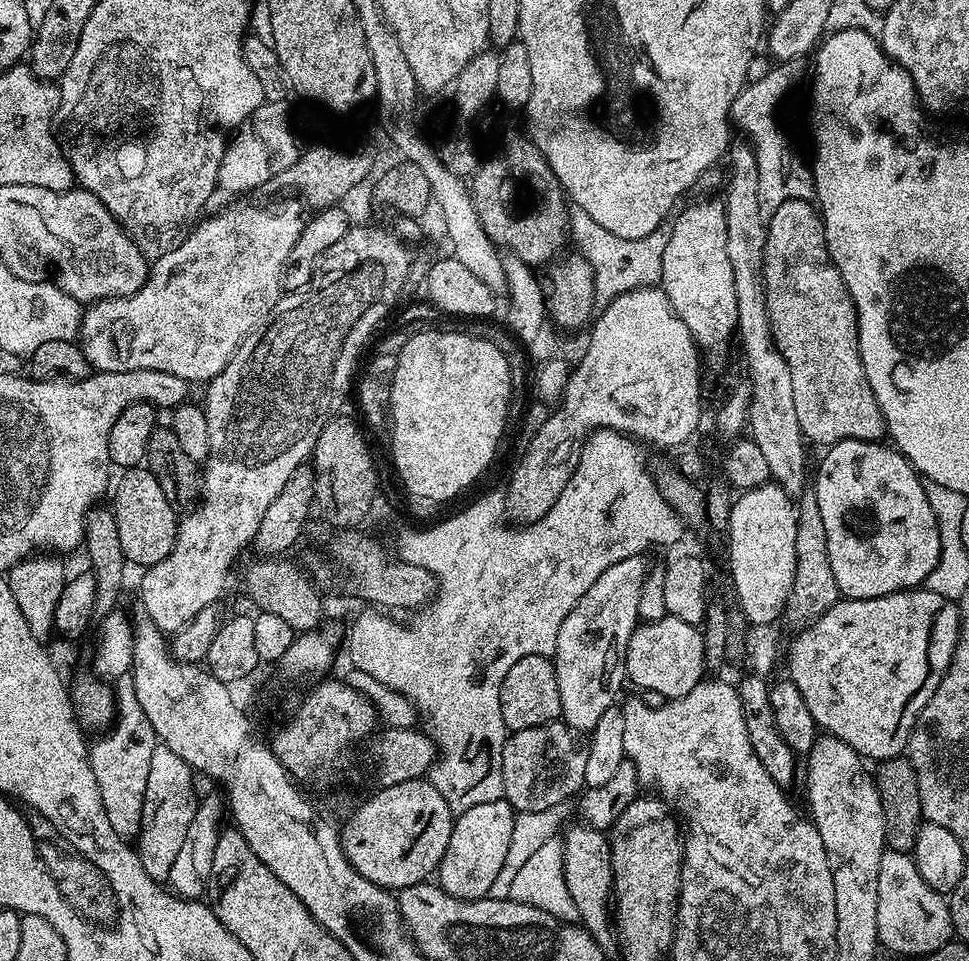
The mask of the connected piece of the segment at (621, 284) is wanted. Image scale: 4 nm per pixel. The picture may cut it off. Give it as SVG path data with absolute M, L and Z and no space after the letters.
M579 210L570 216L570 236L578 247L579 255L585 256L596 275L596 294L601 301L607 302L626 294L635 288L651 288L659 285L662 274L662 253L666 251L666 242L670 242L671 227L661 226L654 229L646 238L631 240L618 238L610 230L602 230L590 214Z

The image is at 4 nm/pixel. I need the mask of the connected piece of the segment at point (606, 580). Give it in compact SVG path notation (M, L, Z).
M643 555L631 556L604 571L598 577L598 582L582 594L578 606L566 614L566 622L562 622L562 630L558 632L558 646L554 663L556 667L558 694L561 700L560 715L565 724L577 733L591 733L594 726L598 726L598 718L606 714L617 703L616 695L620 687L626 684L624 663L626 662L626 650L632 637L632 632L638 626L640 615L638 614L638 598L642 595L644 577L650 571L650 564L644 561Z

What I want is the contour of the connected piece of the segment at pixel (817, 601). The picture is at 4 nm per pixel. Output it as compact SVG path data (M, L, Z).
M805 490L798 497L796 525L798 538L794 538L794 586L782 613L792 630L809 627L842 599L838 582L834 579L834 570L830 566L830 550L826 550L826 525L822 522L822 510L818 510L815 491Z

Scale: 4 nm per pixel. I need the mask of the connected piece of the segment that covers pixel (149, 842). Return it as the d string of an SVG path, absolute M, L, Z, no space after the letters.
M157 743L154 755L150 758L150 778L146 778L140 832L134 837L134 847L140 853L142 866L146 874L155 880L167 881L170 866L174 866L174 857L178 855L178 850L182 850L186 829L196 813L198 795L192 789L192 779L194 773L191 766L182 762L174 750Z

